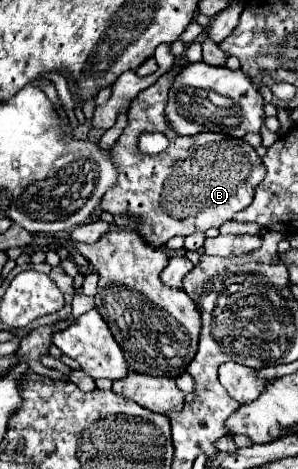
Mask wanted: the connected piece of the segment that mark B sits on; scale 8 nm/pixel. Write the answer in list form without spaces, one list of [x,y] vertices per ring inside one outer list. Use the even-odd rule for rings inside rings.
[[[176,63],[154,85],[138,93],[138,97],[130,103],[128,125],[124,127],[120,139],[114,145],[114,167],[118,167],[118,183],[110,187],[110,191],[106,191],[100,203],[102,211],[108,211],[114,217],[116,227],[138,231],[142,239],[146,239],[146,243],[158,249],[164,247],[172,237],[178,237],[178,235],[186,237],[190,233],[206,231],[210,227],[220,227],[224,221],[230,221],[238,211],[242,211],[246,205],[252,203],[254,191],[266,175],[262,159],[258,157],[254,147],[250,147],[242,139],[234,139],[222,133],[198,133],[194,137],[180,137],[172,129],[168,129],[164,119],[164,107],[166,107],[168,91],[180,69],[182,69],[182,63]],[[142,131],[162,131],[170,139],[170,147],[166,147],[162,155],[154,155],[154,159],[150,159],[150,155],[138,155],[138,151],[134,151],[134,143],[136,143],[136,137],[142,135]],[[126,213],[140,217],[140,221],[130,221]]]

